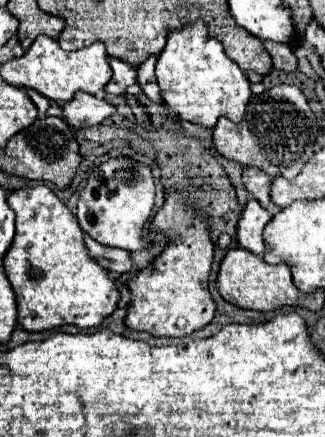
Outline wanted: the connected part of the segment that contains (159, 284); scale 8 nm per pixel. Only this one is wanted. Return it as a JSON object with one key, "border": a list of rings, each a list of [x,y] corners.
{"border":[[[172,191],[150,223],[152,233],[166,237],[166,247],[146,269],[138,271],[126,283],[130,303],[124,325],[132,331],[146,331],[154,337],[184,337],[206,327],[214,317],[216,303],[208,291],[214,243],[204,215],[196,215],[196,211],[186,203],[186,197]]]}

